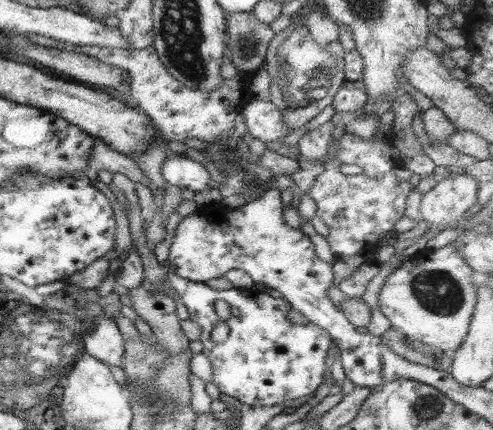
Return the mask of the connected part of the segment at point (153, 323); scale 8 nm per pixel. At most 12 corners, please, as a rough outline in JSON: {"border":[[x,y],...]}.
{"border":[[143,285],[129,289],[131,308],[170,356],[189,350],[175,301]]}

